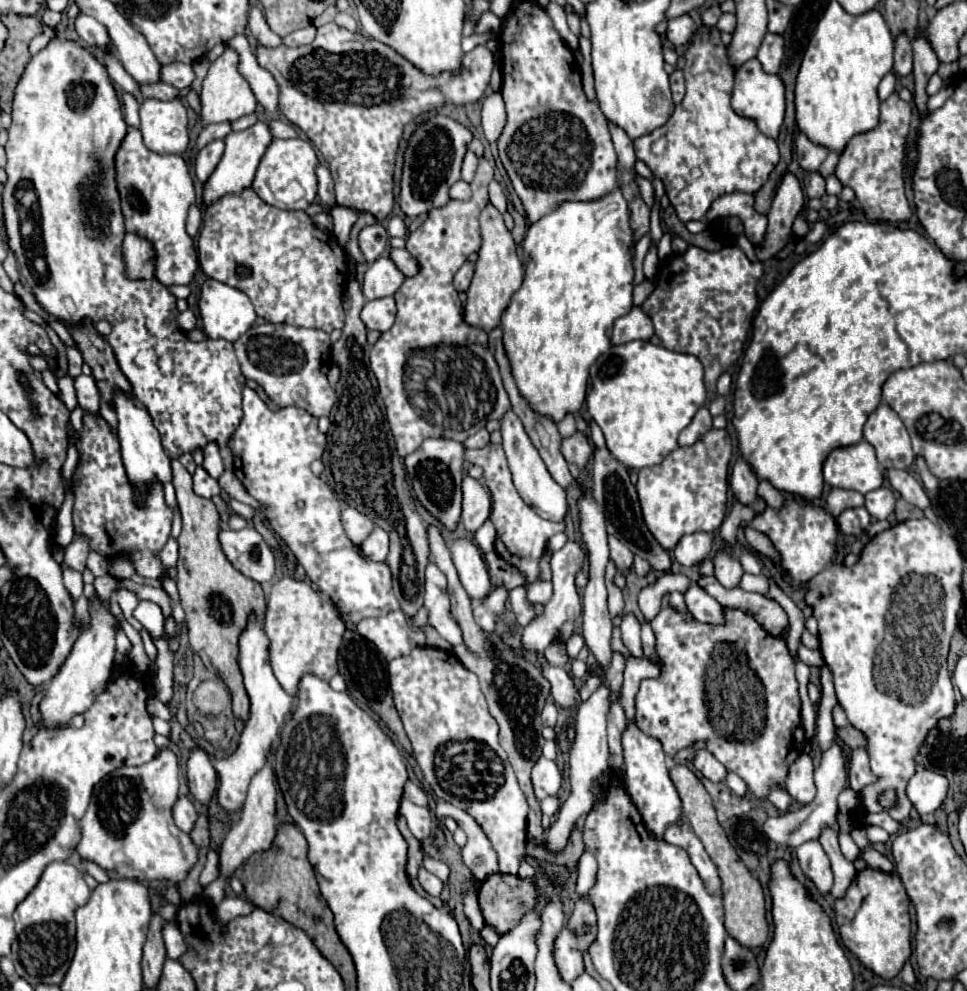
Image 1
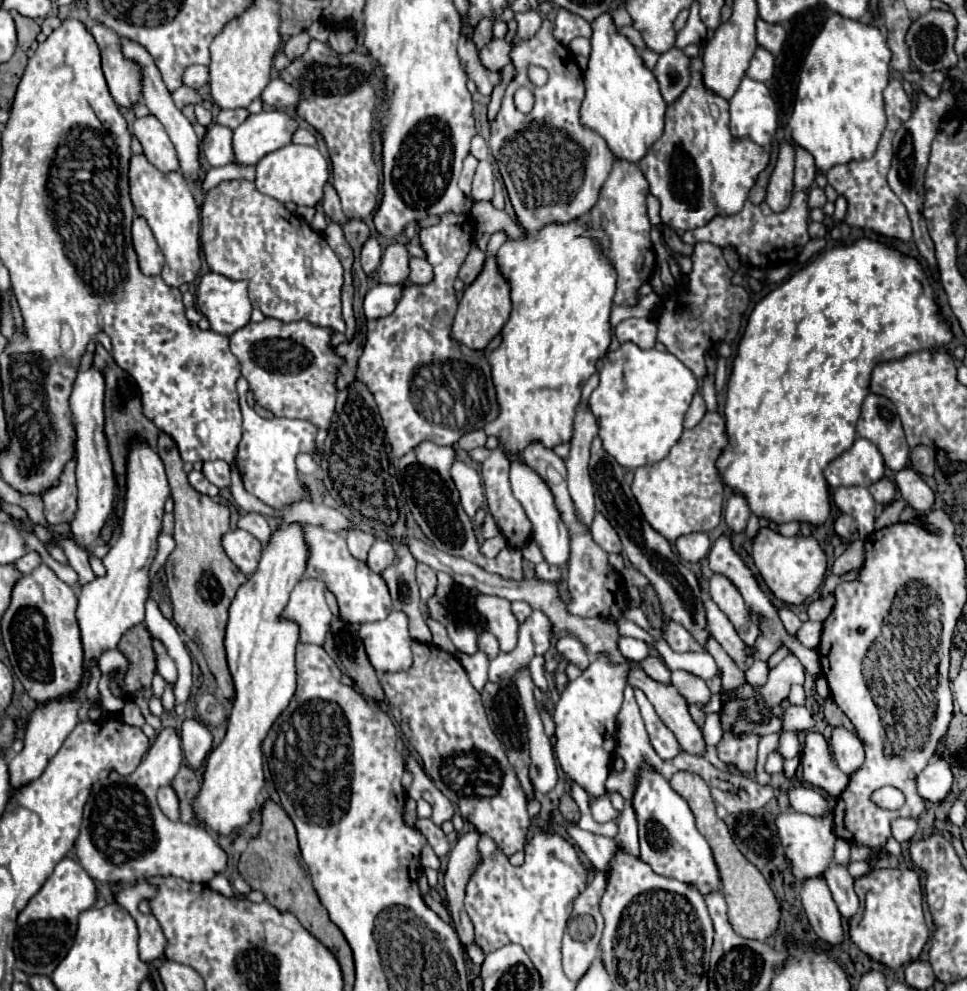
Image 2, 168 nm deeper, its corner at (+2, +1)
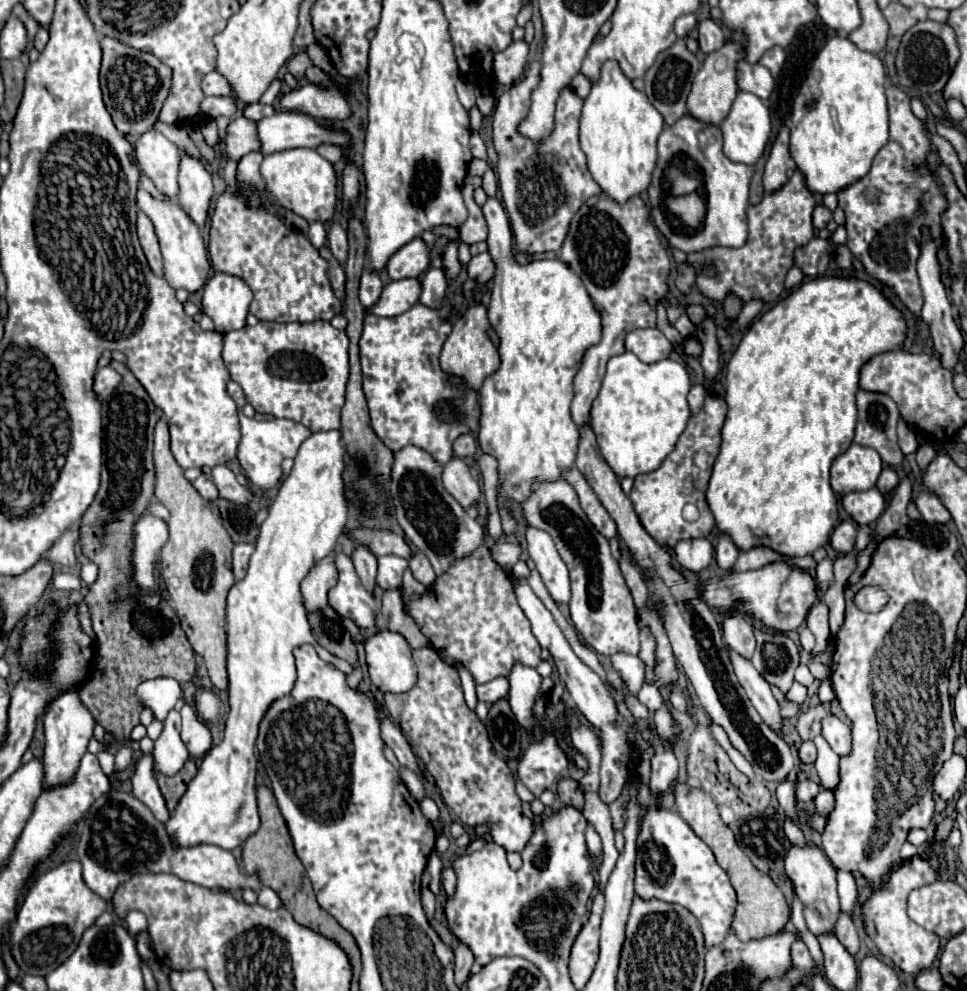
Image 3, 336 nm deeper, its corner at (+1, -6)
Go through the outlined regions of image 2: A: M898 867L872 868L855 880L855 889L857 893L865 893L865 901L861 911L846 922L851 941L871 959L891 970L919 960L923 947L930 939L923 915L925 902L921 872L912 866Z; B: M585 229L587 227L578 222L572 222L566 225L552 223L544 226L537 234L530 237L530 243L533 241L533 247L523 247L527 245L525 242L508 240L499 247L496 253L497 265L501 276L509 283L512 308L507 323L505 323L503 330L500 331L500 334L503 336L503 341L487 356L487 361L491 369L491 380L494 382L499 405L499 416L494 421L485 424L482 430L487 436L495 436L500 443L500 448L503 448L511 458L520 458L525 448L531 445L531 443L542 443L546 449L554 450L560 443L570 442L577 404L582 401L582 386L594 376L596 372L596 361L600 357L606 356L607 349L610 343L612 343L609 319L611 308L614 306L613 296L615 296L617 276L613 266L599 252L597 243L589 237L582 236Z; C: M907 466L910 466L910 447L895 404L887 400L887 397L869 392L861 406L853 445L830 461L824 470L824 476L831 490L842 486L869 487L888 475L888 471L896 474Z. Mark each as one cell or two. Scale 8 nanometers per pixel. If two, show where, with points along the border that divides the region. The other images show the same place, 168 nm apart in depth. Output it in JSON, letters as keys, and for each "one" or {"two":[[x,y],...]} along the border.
{"A":"one","B":"one","C":{"two":[[856,436],[863,436],[876,446],[887,471]]}}

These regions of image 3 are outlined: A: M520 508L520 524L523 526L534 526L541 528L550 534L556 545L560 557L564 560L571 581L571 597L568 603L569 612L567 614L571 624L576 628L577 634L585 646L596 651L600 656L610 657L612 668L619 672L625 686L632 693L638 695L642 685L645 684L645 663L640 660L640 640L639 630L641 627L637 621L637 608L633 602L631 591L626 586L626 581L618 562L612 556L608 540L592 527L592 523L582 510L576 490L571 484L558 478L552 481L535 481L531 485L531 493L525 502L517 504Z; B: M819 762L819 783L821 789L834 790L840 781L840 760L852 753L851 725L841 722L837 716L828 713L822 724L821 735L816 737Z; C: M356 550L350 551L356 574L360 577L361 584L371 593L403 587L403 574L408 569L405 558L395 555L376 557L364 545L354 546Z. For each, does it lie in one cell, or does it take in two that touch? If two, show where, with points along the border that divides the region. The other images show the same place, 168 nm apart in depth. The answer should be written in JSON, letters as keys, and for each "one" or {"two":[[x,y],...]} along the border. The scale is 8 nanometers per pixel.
{"A":{"two":[[638,656],[618,651],[610,657]]},"B":{"two":[[820,736],[826,740],[841,758]]},"C":{"two":[[377,557],[375,576],[377,587]]}}

